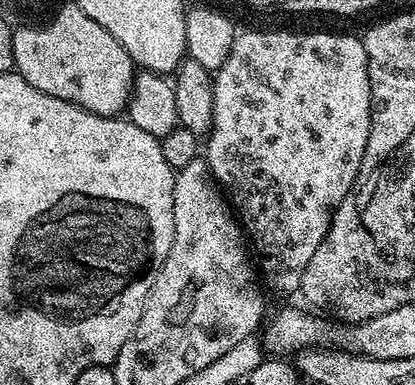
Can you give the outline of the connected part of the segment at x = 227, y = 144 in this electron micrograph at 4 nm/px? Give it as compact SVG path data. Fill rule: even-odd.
M244 32L235 38L231 46L231 54L227 54L227 62L215 70L213 78L213 124L209 127L207 139L203 144L203 159L208 164L214 181L223 189L234 213L243 225L244 235L251 245L259 265L260 275L266 289L274 288L277 292L300 293L303 282L303 270L315 250L319 250L319 242L327 234L338 206L347 198L355 178L359 174L359 166L363 162L363 154L367 150L367 138L371 130L371 86L367 74L367 54L365 41L353 36L336 36L333 32Z

